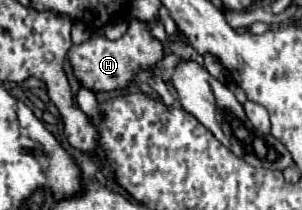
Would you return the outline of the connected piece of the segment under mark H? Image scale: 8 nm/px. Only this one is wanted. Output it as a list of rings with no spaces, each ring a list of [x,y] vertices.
[[[135,18],[129,22],[127,34],[119,40],[91,36],[87,42],[73,46],[69,50],[69,60],[73,64],[77,80],[93,92],[111,92],[117,88],[125,88],[139,70],[149,70],[151,64],[159,62],[161,58],[163,58],[163,44],[149,36],[145,22]]]

